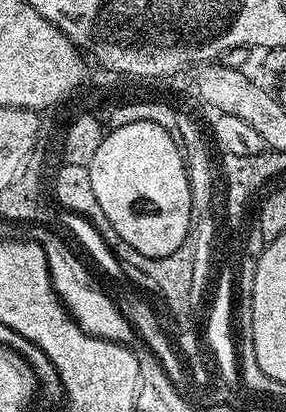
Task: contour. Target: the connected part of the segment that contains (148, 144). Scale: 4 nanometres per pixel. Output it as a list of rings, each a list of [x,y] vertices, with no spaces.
[[[152,121],[114,129],[89,164],[90,182],[114,230],[129,246],[150,258],[174,254],[188,237],[191,190],[183,154],[174,138]]]

